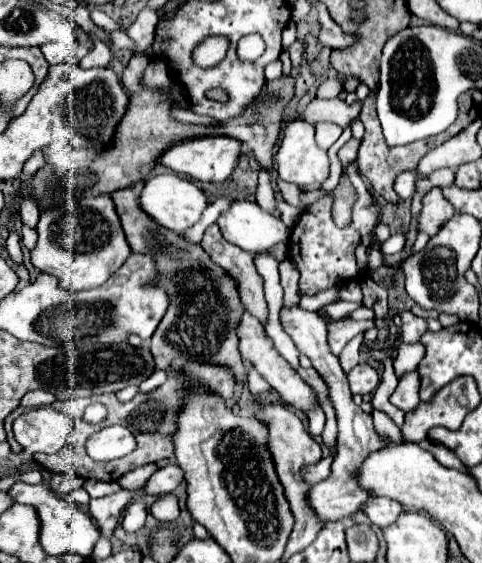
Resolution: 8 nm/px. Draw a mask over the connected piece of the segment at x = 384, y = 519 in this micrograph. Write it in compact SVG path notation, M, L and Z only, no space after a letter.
M374 496L368 500L368 504L362 506L362 510L368 514L368 518L372 520L372 524L386 528L392 522L398 520L398 516L404 512L404 506L392 498L384 498L384 496Z

